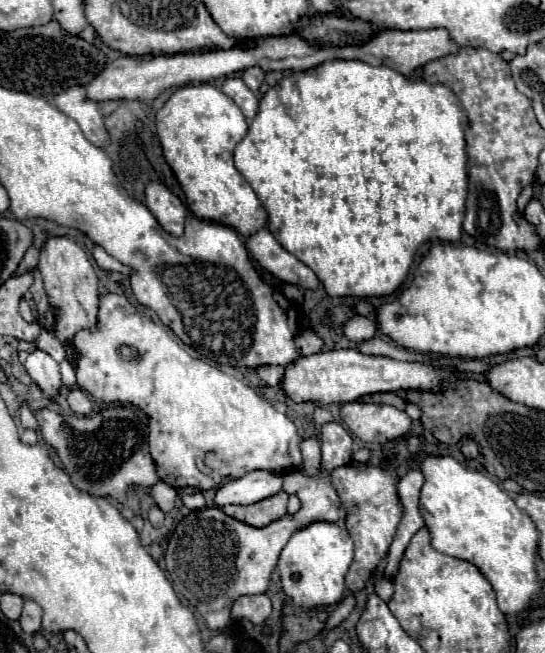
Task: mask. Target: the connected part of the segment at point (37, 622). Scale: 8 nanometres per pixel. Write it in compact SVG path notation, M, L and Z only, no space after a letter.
M25 601L25 605L23 605L23 615L21 615L21 619L19 619L19 623L21 623L21 629L25 631L25 633L37 633L37 631L41 631L41 607L33 601Z

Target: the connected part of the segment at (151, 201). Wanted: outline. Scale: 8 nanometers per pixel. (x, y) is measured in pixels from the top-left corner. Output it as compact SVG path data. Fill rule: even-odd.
M147 183L145 185L145 205L149 211L157 217L161 227L171 235L183 233L185 223L185 205L179 201L177 195L173 195L165 185L161 183Z

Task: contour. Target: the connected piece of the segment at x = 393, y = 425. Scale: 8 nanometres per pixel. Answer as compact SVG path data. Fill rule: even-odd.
M345 403L339 409L341 421L365 443L385 443L399 439L411 431L411 419L405 411L391 405Z

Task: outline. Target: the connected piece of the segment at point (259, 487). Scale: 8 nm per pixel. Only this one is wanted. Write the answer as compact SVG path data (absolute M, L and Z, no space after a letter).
M251 471L241 479L229 481L215 493L215 505L223 507L229 503L251 505L267 497L277 495L283 489L283 475L273 471Z

